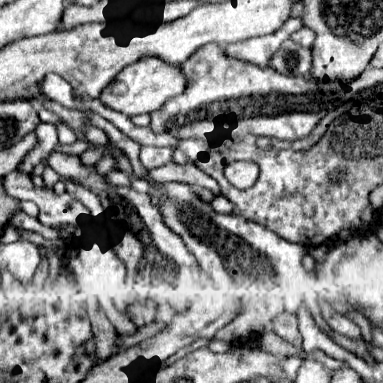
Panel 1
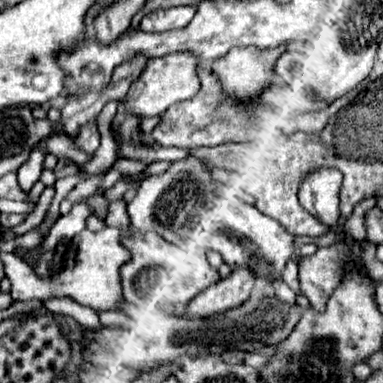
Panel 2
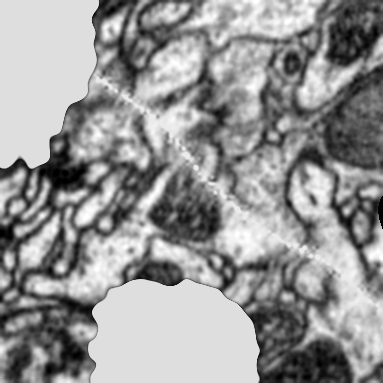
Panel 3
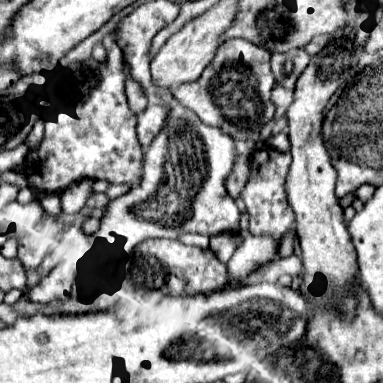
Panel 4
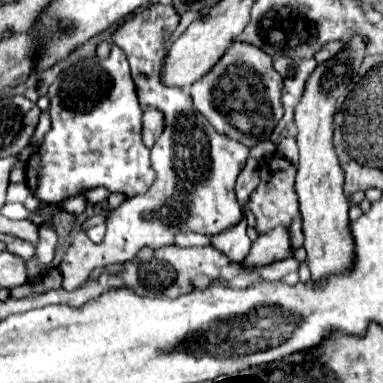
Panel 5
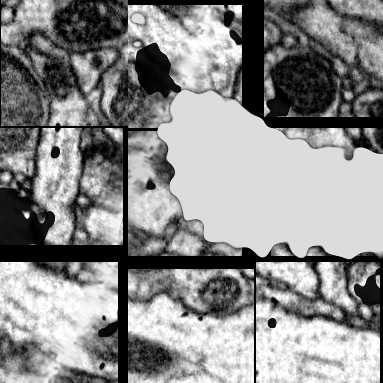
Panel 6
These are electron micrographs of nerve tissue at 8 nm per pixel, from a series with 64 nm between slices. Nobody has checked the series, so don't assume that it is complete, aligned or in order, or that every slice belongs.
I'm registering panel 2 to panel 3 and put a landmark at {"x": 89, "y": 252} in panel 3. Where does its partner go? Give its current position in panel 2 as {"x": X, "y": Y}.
{"x": 82, "y": 253}

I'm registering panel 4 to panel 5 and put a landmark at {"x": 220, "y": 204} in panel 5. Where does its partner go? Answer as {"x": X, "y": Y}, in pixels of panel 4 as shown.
{"x": 214, "y": 201}

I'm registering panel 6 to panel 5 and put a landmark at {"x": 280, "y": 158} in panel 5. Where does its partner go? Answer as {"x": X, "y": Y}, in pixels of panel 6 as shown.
{"x": 100, "y": 142}

